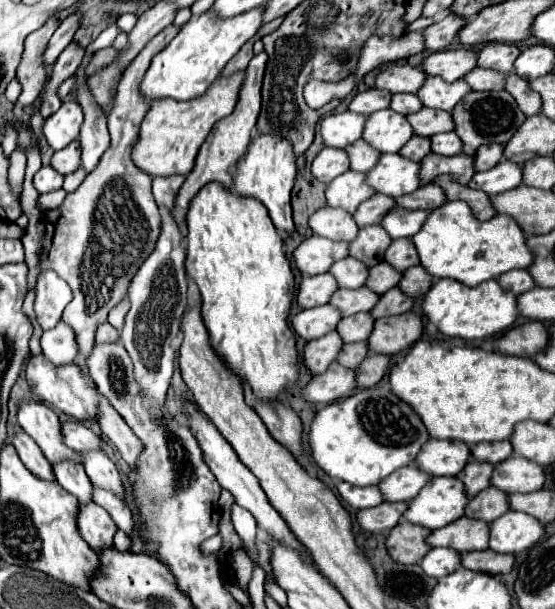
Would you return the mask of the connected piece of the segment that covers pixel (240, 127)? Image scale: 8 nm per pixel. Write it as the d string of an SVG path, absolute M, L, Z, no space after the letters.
M266 52L256 54L256 56L250 60L250 64L248 64L248 68L246 68L246 82L244 82L244 86L242 86L242 90L240 90L240 100L238 100L234 112L232 112L228 118L220 120L220 122L212 128L212 132L210 132L210 136L206 138L206 142L202 144L200 154L196 156L196 166L194 166L194 170L188 174L188 178L186 178L186 182L182 184L182 188L180 188L180 192L178 192L178 198L176 198L176 208L178 208L178 210L176 210L174 216L176 216L176 220L178 220L180 226L184 226L184 216L186 216L186 210L188 210L190 200L198 194L198 190L200 190L204 184L208 184L208 182L220 182L220 184L224 184L226 188L232 186L230 168L234 168L236 162L244 156L244 152L246 152L246 148L248 148L248 144L250 144L250 132L252 132L252 128L256 126L256 120L258 120L258 114L260 114L260 102L262 102L260 90L262 90L262 78L264 78L266 62L268 62Z

